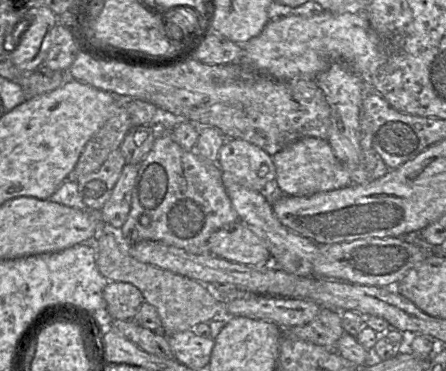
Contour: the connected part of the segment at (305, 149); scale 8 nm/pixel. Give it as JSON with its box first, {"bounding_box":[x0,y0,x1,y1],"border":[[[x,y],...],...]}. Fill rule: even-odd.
{"bounding_box":[272,137,353,196],"border":[[[304,137],[287,145],[272,156],[280,189],[287,195],[309,196],[348,187],[353,183],[349,171],[335,156],[325,139]]]}

